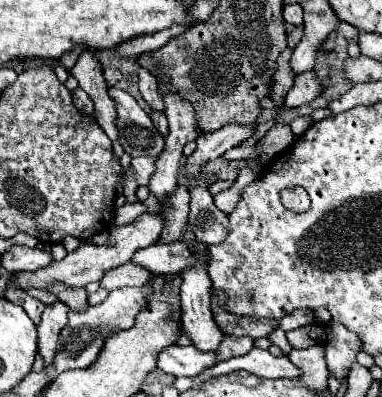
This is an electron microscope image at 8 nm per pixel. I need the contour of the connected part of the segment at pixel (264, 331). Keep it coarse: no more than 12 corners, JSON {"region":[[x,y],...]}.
{"region":[[211,290],[211,312],[225,336],[269,336],[273,318],[235,316],[225,310],[225,294]]}

